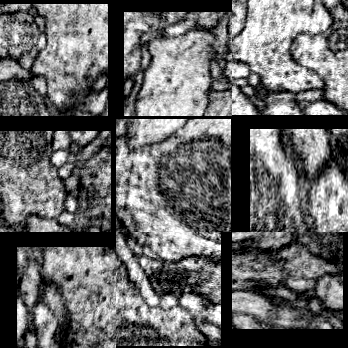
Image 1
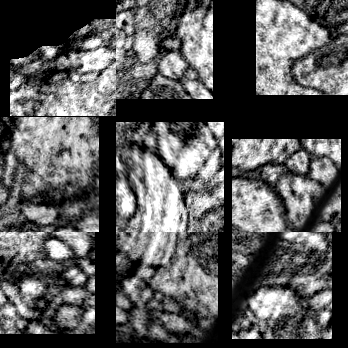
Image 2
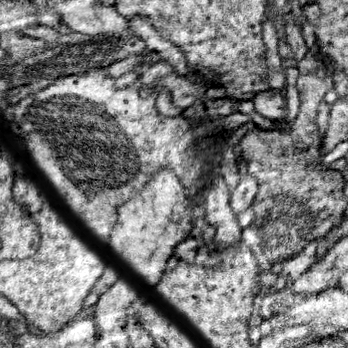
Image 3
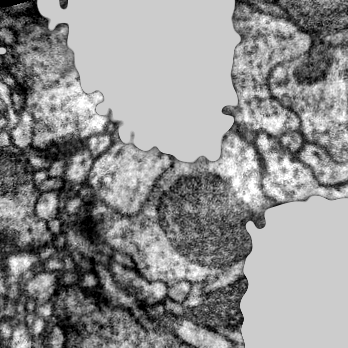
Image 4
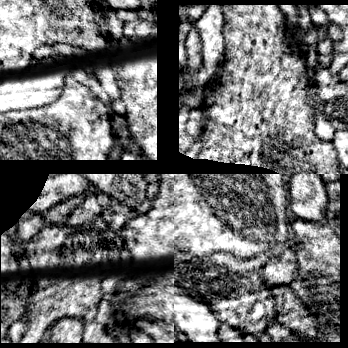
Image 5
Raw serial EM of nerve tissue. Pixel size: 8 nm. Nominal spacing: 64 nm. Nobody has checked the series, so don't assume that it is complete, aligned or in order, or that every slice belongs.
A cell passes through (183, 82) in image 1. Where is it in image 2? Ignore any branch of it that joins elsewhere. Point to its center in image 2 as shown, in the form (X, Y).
(149, 232)

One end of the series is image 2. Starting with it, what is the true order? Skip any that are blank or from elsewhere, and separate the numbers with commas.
2, 4, 3, 5, 1

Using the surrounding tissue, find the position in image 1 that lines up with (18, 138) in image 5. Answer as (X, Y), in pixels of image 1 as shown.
(177, 171)

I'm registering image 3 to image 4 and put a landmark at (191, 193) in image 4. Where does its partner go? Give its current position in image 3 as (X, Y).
(99, 174)

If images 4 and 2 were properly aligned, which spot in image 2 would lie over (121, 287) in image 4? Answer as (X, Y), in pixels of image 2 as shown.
(169, 326)

